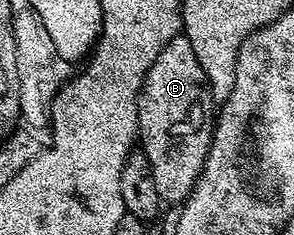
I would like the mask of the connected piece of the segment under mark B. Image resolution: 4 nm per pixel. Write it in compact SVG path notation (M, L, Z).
M182 34L174 36L165 50L157 54L157 62L149 66L143 79L143 89L139 91L138 139L141 150L149 158L149 166L153 166L153 183L157 185L160 201L167 203L168 200L171 206L175 206L175 203L178 205L191 195L211 149L212 131L211 84L205 78L205 70L201 70L201 62L197 62L197 54L193 54L193 46L189 46L189 38Z

